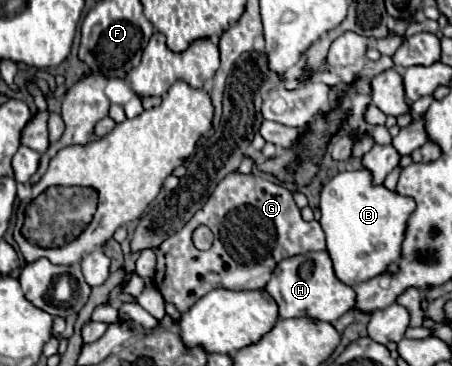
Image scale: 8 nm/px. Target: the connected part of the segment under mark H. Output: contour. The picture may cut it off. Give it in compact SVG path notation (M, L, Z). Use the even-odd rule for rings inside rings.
M326 250L282 260L274 270L272 280L266 284L266 290L278 302L282 318L308 316L316 320L336 322L342 314L354 308L354 288L346 286L344 282L338 282L330 262L330 254L326 254Z

